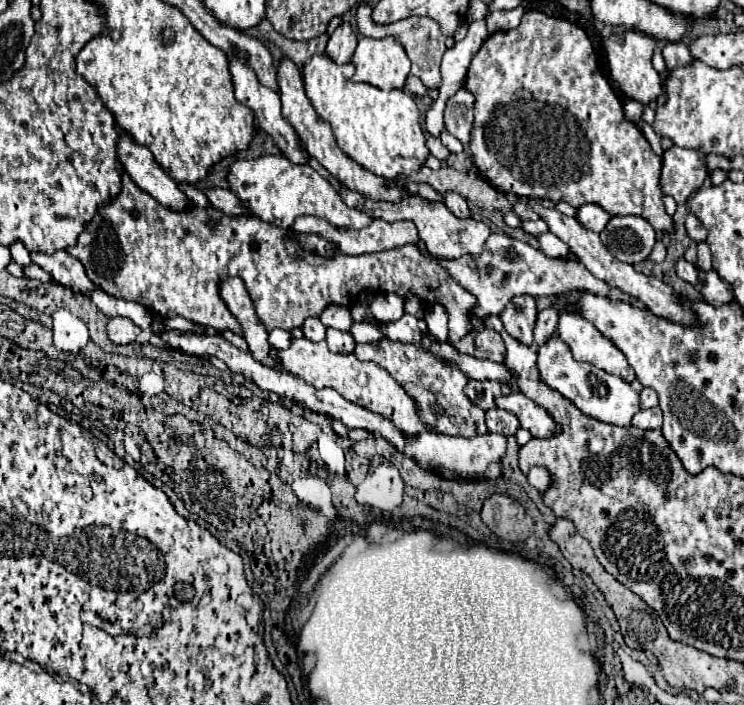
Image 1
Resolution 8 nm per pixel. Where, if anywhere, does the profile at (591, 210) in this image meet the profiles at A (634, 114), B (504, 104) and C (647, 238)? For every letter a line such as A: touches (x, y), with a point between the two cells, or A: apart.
A: apart
B: touches (596, 204)
C: touches (606, 224)

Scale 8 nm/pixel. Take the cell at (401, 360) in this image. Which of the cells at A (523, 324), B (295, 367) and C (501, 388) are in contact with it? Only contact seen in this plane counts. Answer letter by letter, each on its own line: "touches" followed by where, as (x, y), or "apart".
A: apart
B: touches (400, 385)
C: touches (471, 400)

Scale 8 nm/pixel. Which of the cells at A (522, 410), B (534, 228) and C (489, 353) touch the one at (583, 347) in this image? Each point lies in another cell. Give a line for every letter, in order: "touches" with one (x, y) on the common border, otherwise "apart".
A: apart
B: apart
C: apart

